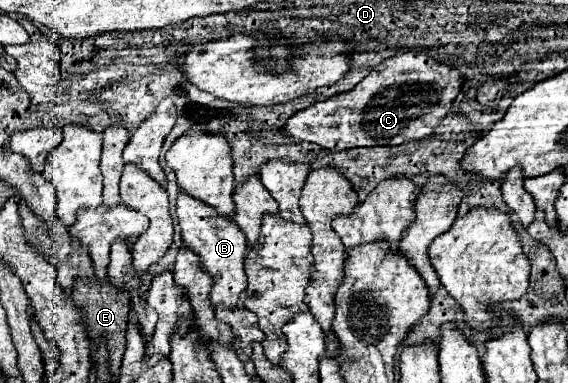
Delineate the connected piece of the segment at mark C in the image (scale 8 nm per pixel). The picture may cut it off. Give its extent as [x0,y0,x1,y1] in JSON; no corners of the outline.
[279,54,461,152]

